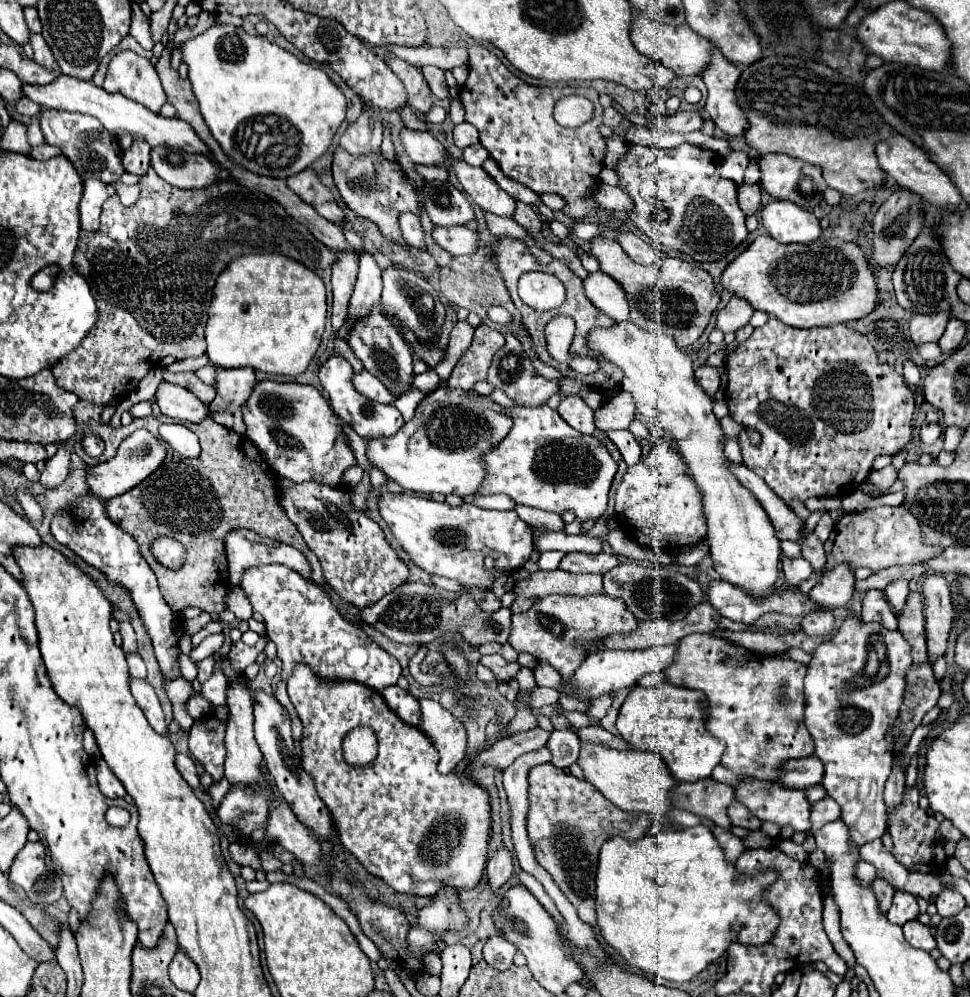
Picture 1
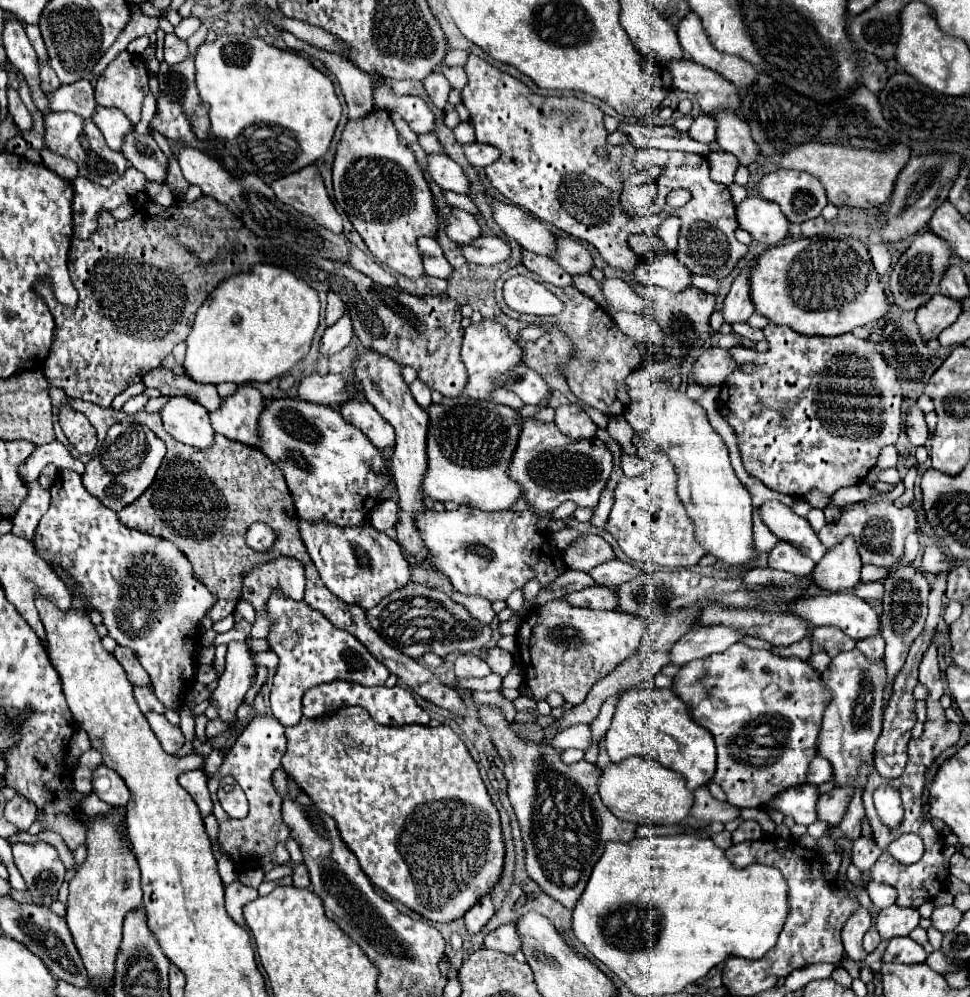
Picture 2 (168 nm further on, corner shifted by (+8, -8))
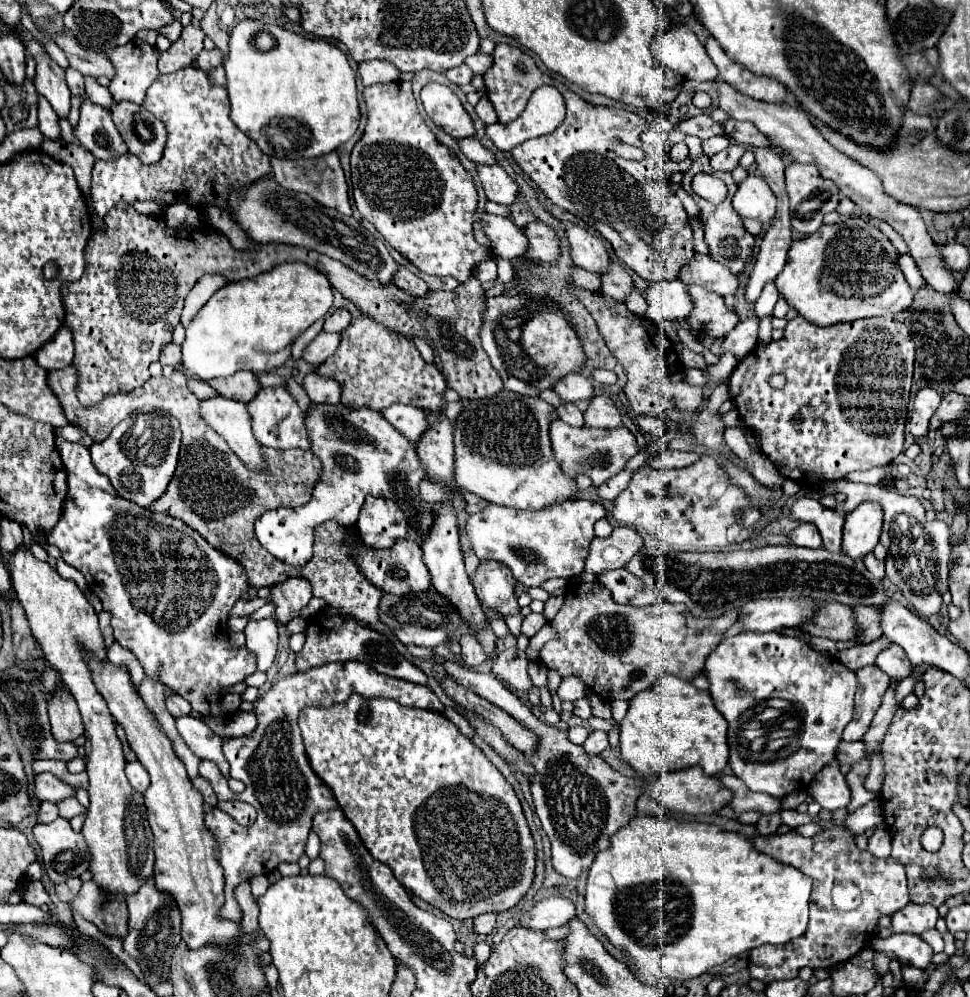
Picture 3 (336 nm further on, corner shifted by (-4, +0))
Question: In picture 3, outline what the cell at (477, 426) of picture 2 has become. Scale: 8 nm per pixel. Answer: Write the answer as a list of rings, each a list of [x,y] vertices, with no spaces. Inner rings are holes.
[[[501,390],[501,394],[493,396],[493,398],[483,398],[483,400],[467,400],[465,402],[465,408],[461,412],[461,416],[457,418],[457,424],[455,424],[455,482],[459,488],[463,490],[469,490],[473,494],[477,494],[479,498],[487,500],[487,502],[493,502],[493,504],[499,504],[499,506],[511,506],[511,508],[519,508],[519,510],[543,510],[547,506],[553,506],[553,504],[559,504],[563,500],[573,500],[577,498],[579,494],[579,488],[577,488],[577,482],[573,478],[569,478],[563,470],[561,470],[561,464],[553,458],[553,448],[551,448],[551,440],[549,440],[549,426],[551,422],[557,418],[557,412],[551,404],[543,402],[541,398],[531,398],[531,396],[521,396],[521,394],[515,394],[515,392],[509,392],[509,390]]]

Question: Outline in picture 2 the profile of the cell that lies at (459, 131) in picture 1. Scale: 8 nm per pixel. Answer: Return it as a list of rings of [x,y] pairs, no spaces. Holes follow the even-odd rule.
[[[469,120],[461,122],[457,128],[453,128],[453,134],[455,134],[455,140],[459,144],[463,144],[463,146],[475,142],[475,138],[473,138],[473,126],[469,126]]]

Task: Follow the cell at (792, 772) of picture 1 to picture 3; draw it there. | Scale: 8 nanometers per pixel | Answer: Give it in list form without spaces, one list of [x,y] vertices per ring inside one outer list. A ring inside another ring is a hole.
[[[863,740],[849,742],[849,744],[841,742],[835,758],[839,760],[839,764],[857,764],[861,758],[865,758],[865,754],[867,754],[867,746]]]

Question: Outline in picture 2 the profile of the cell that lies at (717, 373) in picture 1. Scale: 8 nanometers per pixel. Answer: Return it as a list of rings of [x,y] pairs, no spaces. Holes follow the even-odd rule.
[[[707,348],[691,366],[689,376],[695,386],[721,386],[725,378],[733,372],[733,360],[729,358],[727,350],[723,348]]]

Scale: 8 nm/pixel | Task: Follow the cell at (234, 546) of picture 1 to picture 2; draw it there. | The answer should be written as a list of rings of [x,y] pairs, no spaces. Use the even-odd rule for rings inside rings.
[[[279,556],[267,564],[255,564],[243,576],[241,598],[261,614],[261,610],[265,610],[265,598],[269,598],[269,590],[273,588],[281,588],[293,600],[303,600],[305,570],[301,562]]]

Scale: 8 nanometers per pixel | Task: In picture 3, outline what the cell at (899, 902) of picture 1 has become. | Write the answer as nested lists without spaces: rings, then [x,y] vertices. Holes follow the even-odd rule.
[[[913,904],[901,908],[893,914],[893,932],[909,932],[909,934],[923,934],[925,930],[935,928],[939,914],[937,908],[931,904]]]

